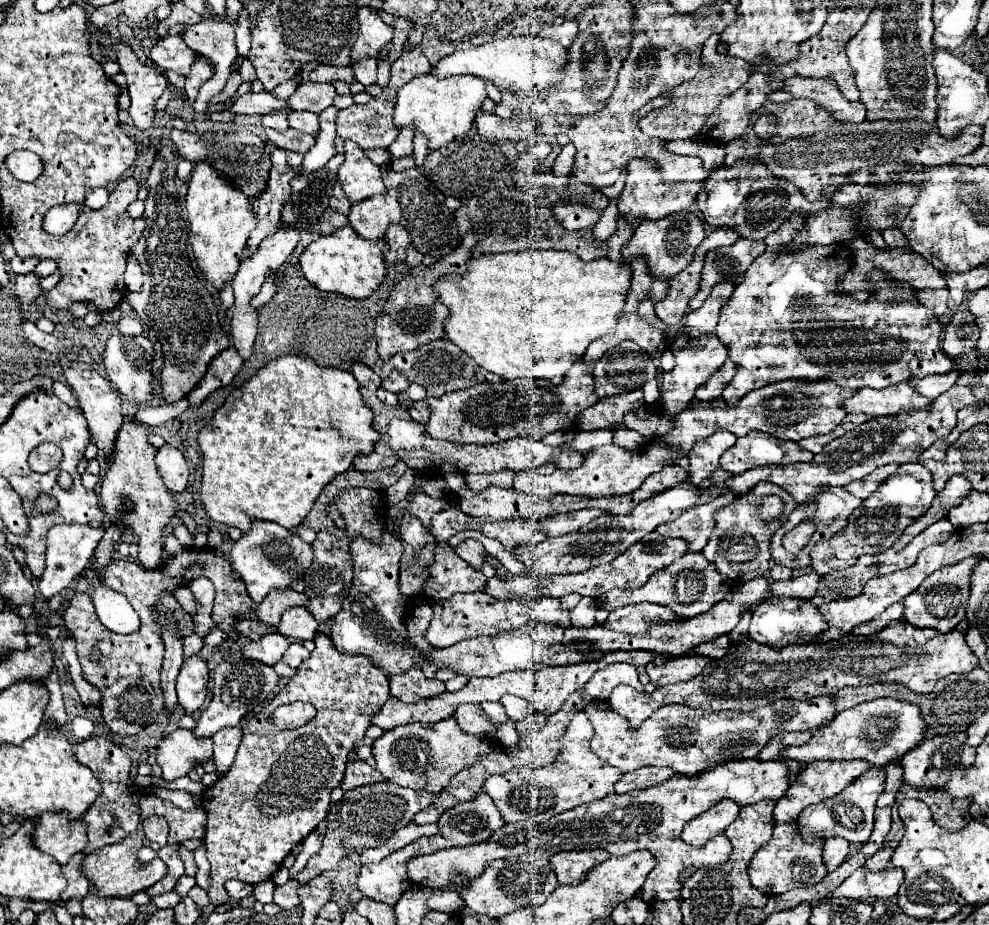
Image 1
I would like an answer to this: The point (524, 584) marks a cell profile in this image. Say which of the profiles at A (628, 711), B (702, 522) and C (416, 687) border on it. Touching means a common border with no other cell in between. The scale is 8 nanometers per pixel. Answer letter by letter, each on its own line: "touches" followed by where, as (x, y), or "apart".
A: apart
B: touches (674, 537)
C: apart

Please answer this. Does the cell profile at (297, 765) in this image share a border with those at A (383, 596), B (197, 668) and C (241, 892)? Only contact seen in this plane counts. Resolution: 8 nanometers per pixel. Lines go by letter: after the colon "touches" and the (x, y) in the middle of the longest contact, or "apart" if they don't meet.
A: touches (357, 654)
B: apart
C: touches (238, 880)

